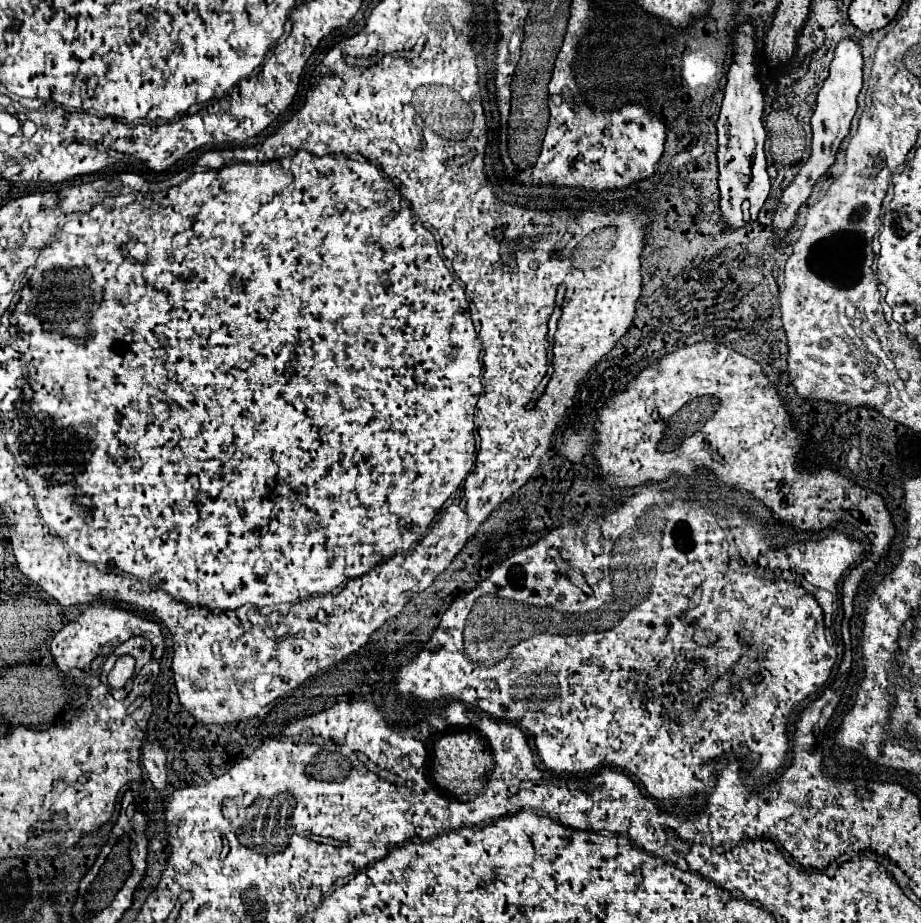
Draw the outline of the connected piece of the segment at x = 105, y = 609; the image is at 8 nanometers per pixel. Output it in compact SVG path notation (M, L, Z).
M93 604L83 609L81 615L79 615L79 619L71 621L69 625L65 625L53 637L51 653L55 657L57 667L65 675L69 675L71 669L74 668L88 671L88 668L91 668L92 661L97 657L96 655L99 655L97 653L104 652L104 656L107 657L114 651L117 645L120 645L123 641L127 641L133 635L145 635L149 639L157 639L161 635L161 629L159 629L157 623L147 621L147 619L135 615L133 611L127 611L127 609L110 605Z

